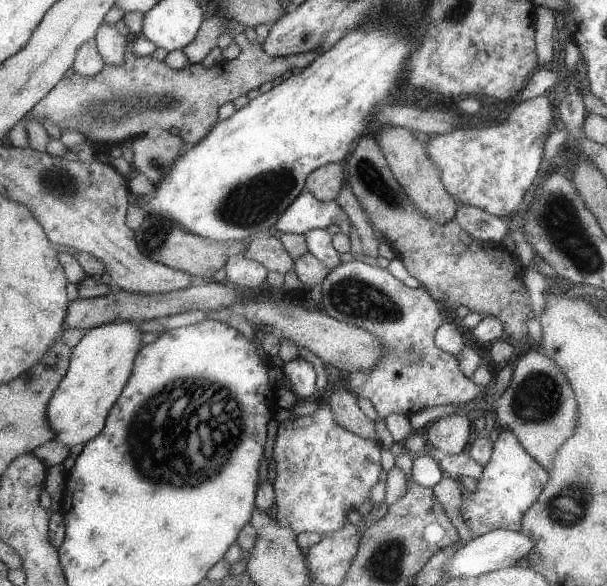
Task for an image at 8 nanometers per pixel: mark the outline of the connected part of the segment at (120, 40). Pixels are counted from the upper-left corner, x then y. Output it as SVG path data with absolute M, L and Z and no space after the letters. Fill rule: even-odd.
M115 24L103 25L95 40L105 65L114 67L124 65L128 37L122 36L115 28Z

